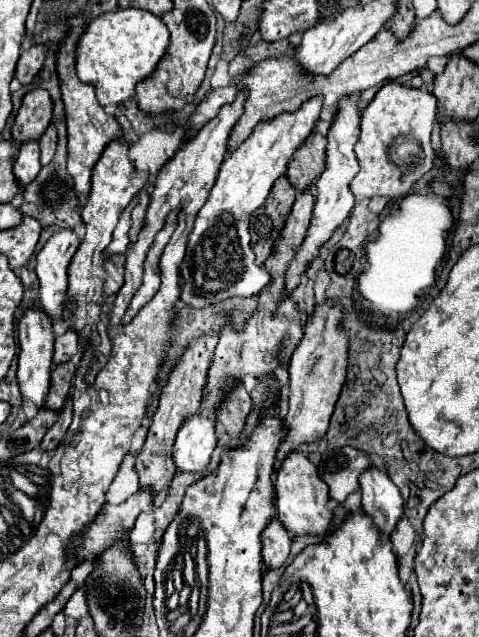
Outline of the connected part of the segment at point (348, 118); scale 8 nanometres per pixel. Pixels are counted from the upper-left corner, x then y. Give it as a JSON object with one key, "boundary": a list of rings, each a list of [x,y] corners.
{"boundary":[[[353,94],[353,96],[347,96],[347,98],[341,98],[339,102],[339,112],[333,120],[333,126],[327,134],[327,162],[325,162],[325,170],[323,174],[319,176],[317,184],[315,184],[315,190],[317,190],[317,200],[315,200],[315,208],[313,208],[313,218],[311,218],[311,226],[307,228],[307,236],[303,240],[303,244],[295,250],[295,258],[291,260],[289,268],[287,268],[287,274],[285,274],[285,288],[287,288],[287,294],[291,294],[299,284],[301,284],[301,276],[305,274],[305,270],[309,268],[309,264],[319,258],[319,250],[321,246],[333,236],[333,232],[347,222],[351,210],[353,210],[353,202],[355,202],[355,196],[353,192],[349,190],[349,182],[351,178],[359,172],[359,164],[357,164],[357,158],[355,158],[355,142],[359,140],[359,122],[361,122],[361,114],[359,114],[359,94]]]}

